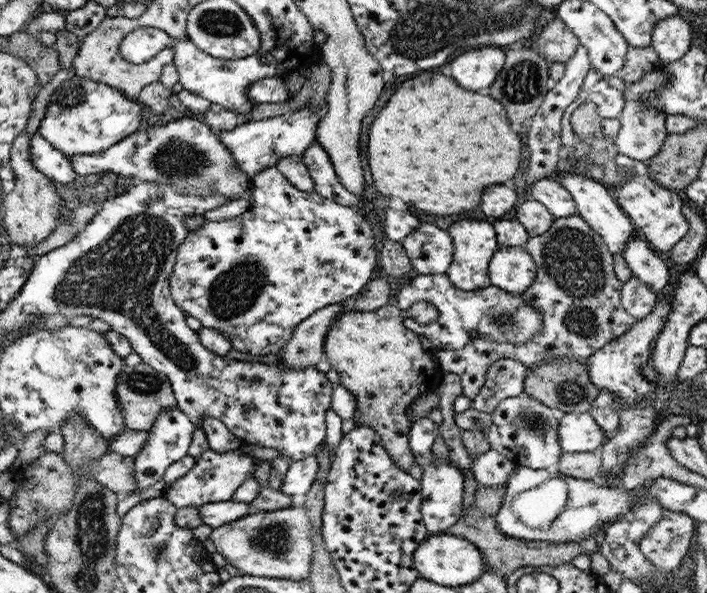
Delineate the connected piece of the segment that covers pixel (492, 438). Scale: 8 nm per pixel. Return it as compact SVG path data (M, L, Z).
M520 393L518 396L505 398L492 412L492 424L486 429L488 442L492 450L503 454L515 466L527 466L538 470L556 470L562 449L558 438L560 420L558 409L544 406L539 400Z

